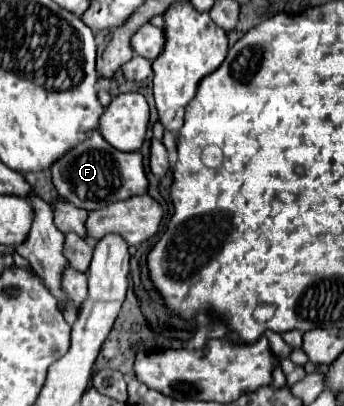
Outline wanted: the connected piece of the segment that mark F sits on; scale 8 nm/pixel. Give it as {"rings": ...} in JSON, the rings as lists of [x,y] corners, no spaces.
{"rings":[[[92,131],[92,135],[84,143],[80,143],[80,147],[76,147],[76,151],[70,151],[64,159],[60,159],[60,163],[54,163],[50,171],[56,191],[68,203],[86,211],[102,209],[110,203],[128,199],[132,195],[144,195],[148,191],[142,153],[118,151],[98,131]]]}

